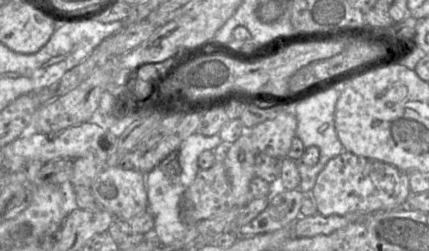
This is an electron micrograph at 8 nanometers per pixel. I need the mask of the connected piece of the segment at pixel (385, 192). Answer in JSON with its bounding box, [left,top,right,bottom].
[311,151,412,216]

